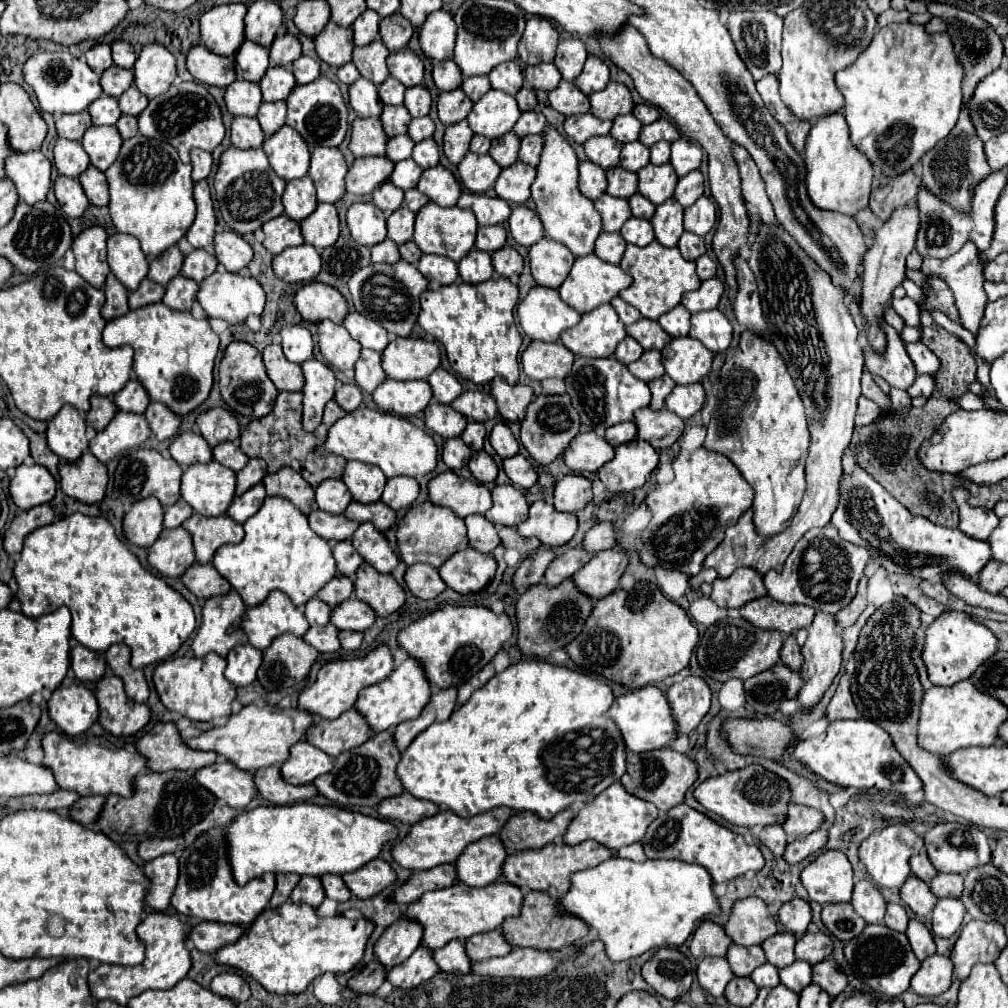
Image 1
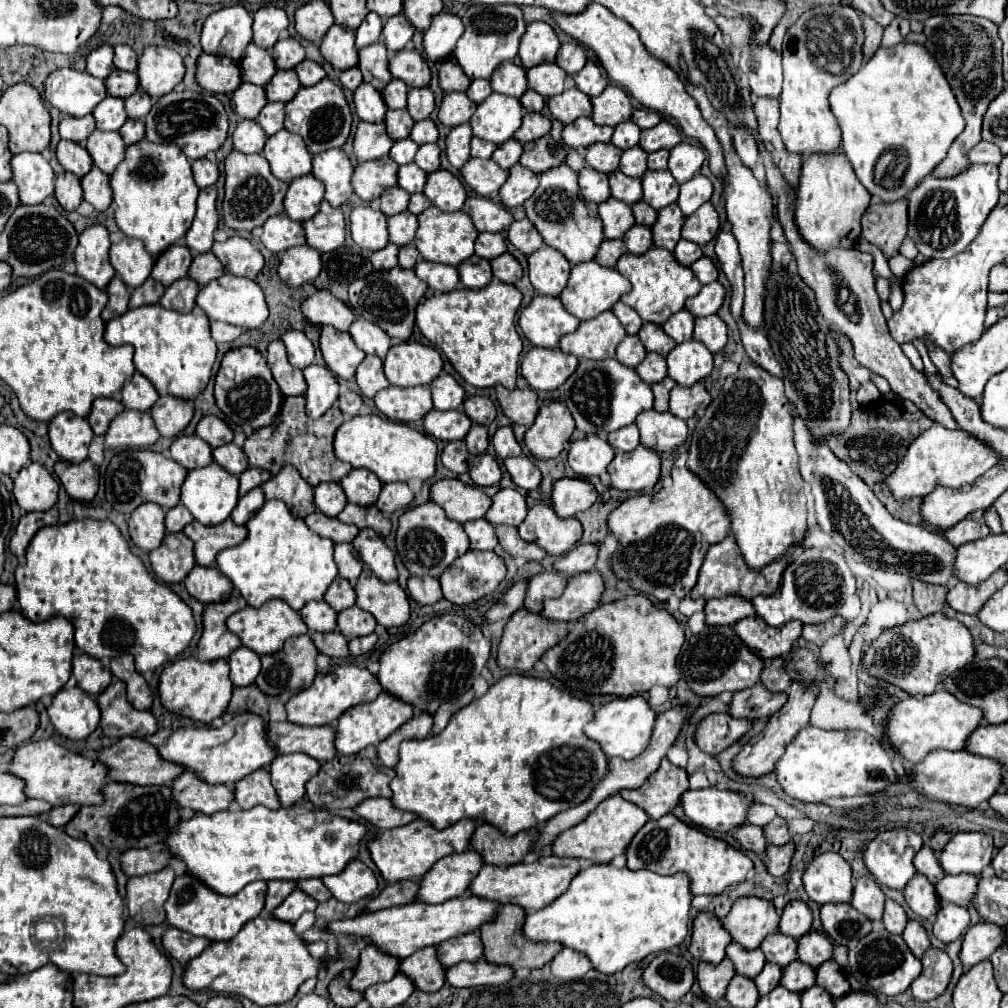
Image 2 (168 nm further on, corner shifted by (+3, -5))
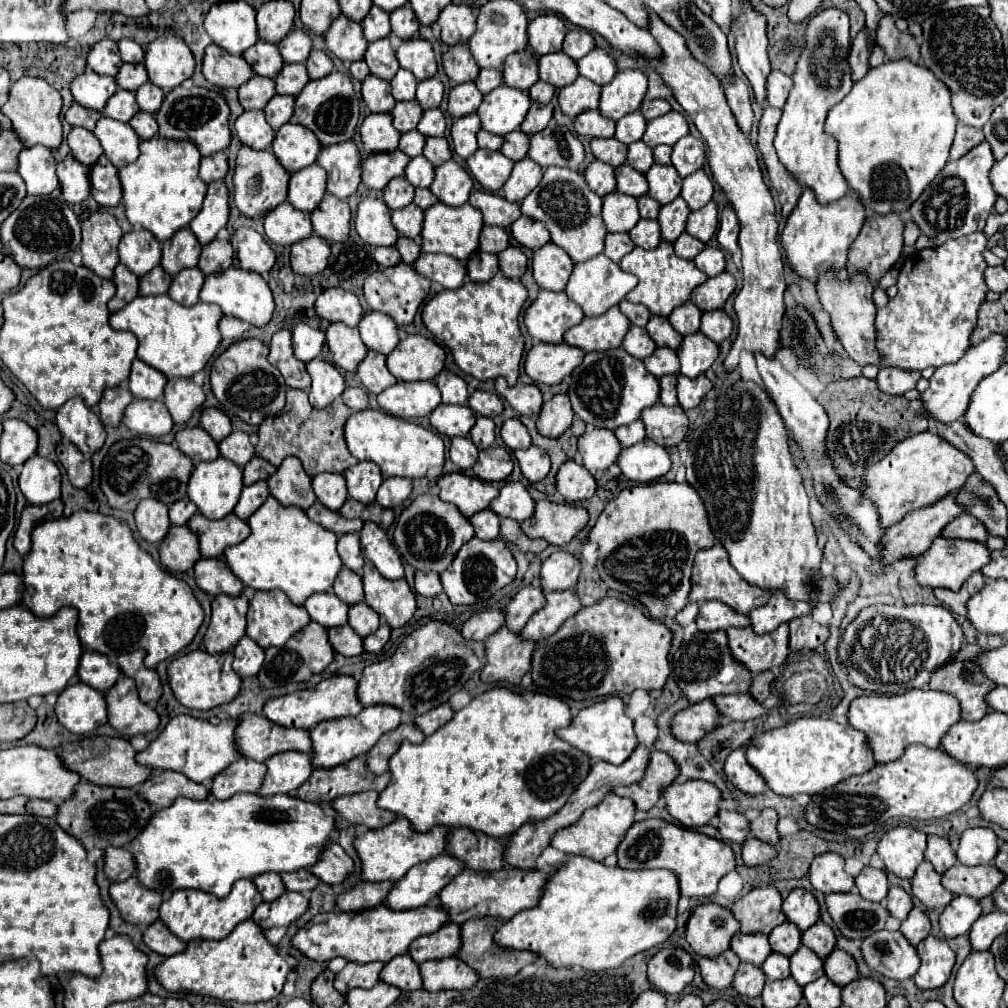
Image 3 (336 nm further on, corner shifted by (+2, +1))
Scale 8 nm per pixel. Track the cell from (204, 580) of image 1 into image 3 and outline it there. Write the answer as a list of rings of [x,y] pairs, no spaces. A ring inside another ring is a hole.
[[[199,559],[195,563],[195,583],[211,597],[221,593],[237,597],[245,589],[223,559]]]

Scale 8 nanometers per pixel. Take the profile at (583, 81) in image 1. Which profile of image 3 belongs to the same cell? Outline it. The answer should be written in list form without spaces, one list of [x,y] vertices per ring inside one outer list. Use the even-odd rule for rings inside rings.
[[[599,47],[593,49],[591,53],[587,53],[583,59],[579,59],[577,65],[579,65],[579,75],[591,79],[593,83],[597,83],[601,87],[607,85],[617,73],[615,59]]]

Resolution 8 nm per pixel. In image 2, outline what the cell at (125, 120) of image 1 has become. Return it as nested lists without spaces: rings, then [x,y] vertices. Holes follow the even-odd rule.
[[[128,119],[128,121],[120,127],[118,133],[120,133],[122,139],[126,141],[126,145],[132,145],[132,143],[144,139],[144,121],[140,121],[140,119]]]

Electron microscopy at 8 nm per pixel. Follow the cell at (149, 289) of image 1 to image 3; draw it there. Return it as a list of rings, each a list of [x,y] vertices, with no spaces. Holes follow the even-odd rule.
[[[157,265],[153,271],[141,277],[139,295],[161,295],[161,293],[167,293],[169,285],[171,285],[171,275],[167,275],[163,267]]]

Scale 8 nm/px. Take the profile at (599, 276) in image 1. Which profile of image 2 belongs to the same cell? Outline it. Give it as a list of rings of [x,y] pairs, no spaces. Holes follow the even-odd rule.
[[[588,261],[588,263],[578,263],[572,267],[570,271],[570,279],[568,279],[568,285],[564,287],[564,291],[560,293],[560,301],[562,305],[566,307],[568,313],[572,313],[574,317],[578,317],[580,321],[584,319],[592,319],[596,317],[598,313],[606,311],[606,309],[612,309],[612,305],[624,295],[630,291],[630,281],[620,275],[616,269],[610,269],[610,267],[602,267],[598,265],[596,261]]]

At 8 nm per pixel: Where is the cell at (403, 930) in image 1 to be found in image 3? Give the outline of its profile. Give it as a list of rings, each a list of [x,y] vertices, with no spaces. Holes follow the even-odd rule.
[[[347,963],[335,977],[335,989],[339,993],[347,993],[353,987],[373,987],[379,981],[379,973],[383,969],[383,963]]]

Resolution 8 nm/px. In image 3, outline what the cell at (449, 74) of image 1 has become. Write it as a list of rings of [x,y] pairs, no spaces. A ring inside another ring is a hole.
[[[467,45],[449,47],[449,51],[443,55],[443,69],[455,83],[475,81],[479,75],[479,65],[475,63]]]

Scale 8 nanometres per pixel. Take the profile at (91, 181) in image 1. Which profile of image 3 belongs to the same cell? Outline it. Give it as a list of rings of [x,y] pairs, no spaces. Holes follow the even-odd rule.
[[[101,155],[91,167],[91,195],[103,207],[115,207],[123,197],[119,187],[119,171],[105,155]]]

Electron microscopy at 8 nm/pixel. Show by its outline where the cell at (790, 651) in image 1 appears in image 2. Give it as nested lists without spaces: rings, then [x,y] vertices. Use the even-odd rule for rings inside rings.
[[[776,657],[774,661],[770,661],[770,671],[764,673],[762,671],[762,685],[766,685],[770,691],[786,691],[790,687],[790,675],[786,673],[786,661],[782,657]]]

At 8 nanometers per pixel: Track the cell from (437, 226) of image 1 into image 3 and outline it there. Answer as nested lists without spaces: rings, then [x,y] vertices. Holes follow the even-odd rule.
[[[437,201],[431,209],[425,211],[425,223],[423,223],[423,251],[429,253],[445,253],[459,261],[467,261],[473,251],[479,247],[479,233],[483,227],[483,219],[479,215],[479,209],[471,207],[471,203],[465,203],[461,207],[451,207],[441,201]]]

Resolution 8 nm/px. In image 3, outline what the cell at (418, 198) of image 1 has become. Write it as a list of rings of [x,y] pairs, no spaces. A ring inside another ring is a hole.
[[[417,189],[415,191],[415,199],[413,199],[413,203],[417,203],[419,207],[423,207],[423,211],[427,209],[427,207],[431,207],[433,203],[437,203],[439,199],[429,191],[429,189]]]

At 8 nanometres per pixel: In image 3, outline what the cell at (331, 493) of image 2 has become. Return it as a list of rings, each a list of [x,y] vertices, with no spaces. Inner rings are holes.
[[[319,473],[313,477],[313,491],[317,499],[331,511],[339,511],[339,507],[347,501],[345,477],[339,473]]]

